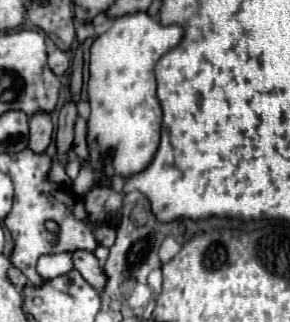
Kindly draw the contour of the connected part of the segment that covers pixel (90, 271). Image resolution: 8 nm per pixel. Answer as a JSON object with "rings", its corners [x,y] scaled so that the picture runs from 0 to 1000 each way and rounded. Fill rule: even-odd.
{"rings":[[[255,780],[255,786],[248,786],[248,817],[255,817],[255,835],[269,835],[276,854],[283,854],[317,891],[331,891],[338,904],[359,898],[366,854],[359,854],[359,842],[352,842],[352,823],[338,817],[338,804],[331,804],[310,780]]]}

